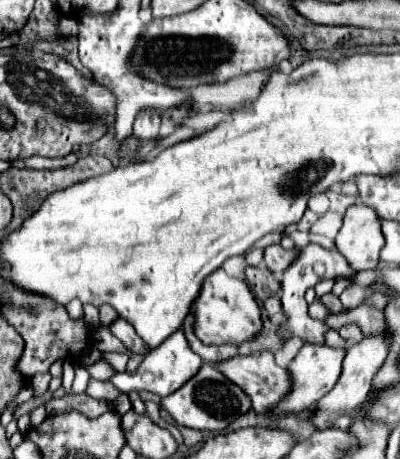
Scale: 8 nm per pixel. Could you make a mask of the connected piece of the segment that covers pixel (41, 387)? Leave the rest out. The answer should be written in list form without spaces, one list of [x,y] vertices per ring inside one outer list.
[[[43,373],[43,375],[37,375],[37,377],[33,377],[33,379],[31,379],[33,389],[35,389],[35,397],[41,397],[41,395],[47,391],[49,379],[51,379],[51,375],[49,375],[49,373]]]

